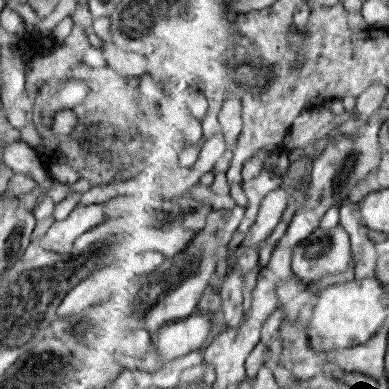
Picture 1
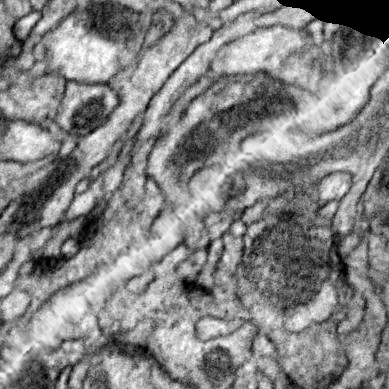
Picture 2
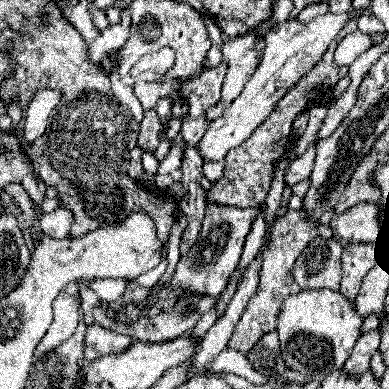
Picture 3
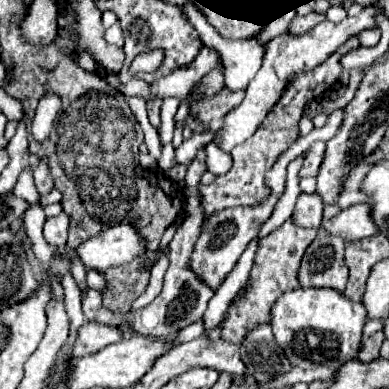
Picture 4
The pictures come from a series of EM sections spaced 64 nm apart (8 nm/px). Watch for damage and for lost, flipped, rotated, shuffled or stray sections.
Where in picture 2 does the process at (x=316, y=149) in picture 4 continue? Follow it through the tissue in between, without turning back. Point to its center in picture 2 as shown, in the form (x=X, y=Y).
(x=84, y=202)

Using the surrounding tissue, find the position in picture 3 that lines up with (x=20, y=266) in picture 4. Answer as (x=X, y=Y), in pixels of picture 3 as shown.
(x=19, y=259)

